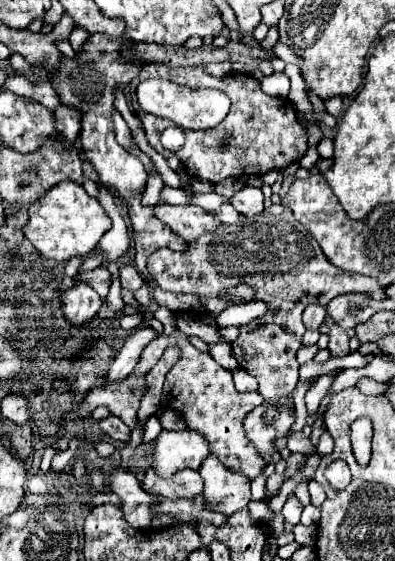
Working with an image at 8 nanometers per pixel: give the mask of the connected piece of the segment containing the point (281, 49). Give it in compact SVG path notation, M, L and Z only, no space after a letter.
M277 42L273 46L273 52L283 60L283 62L291 62L291 64L297 64L297 56L293 54L293 50L289 46L285 46L283 42Z

